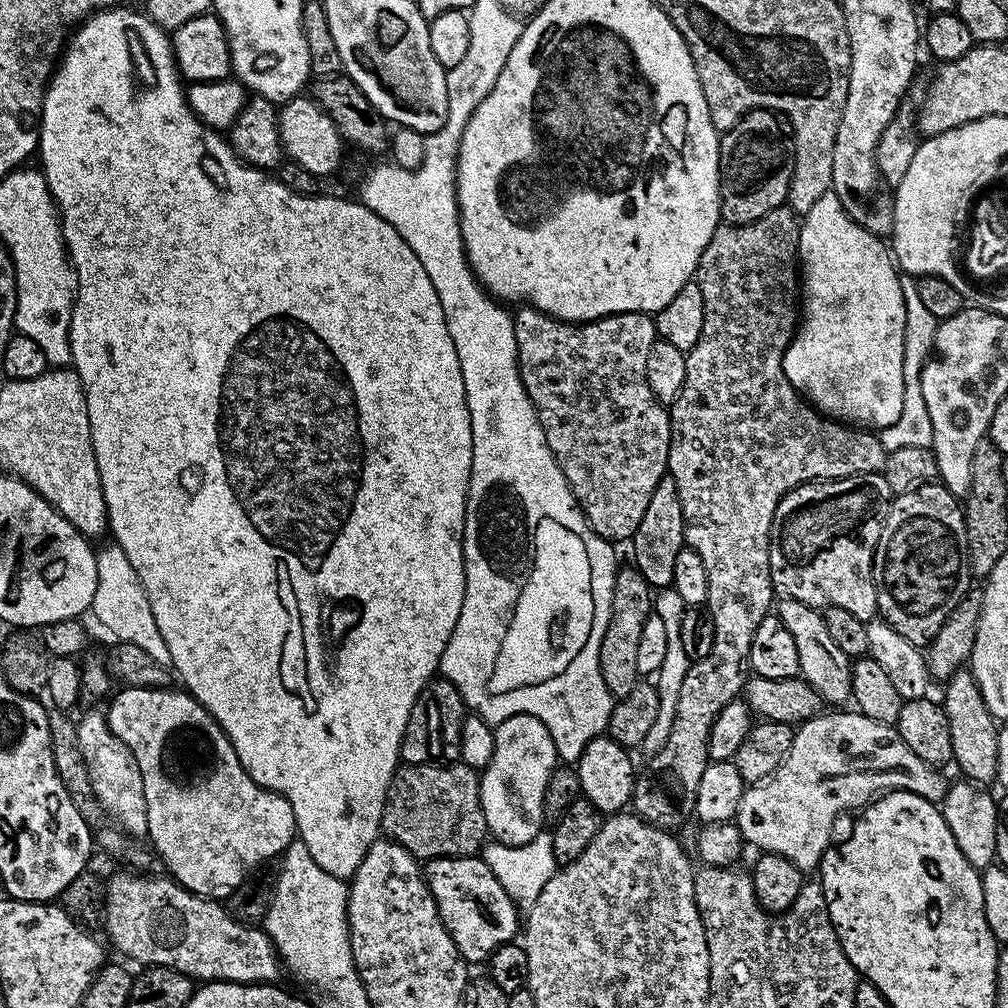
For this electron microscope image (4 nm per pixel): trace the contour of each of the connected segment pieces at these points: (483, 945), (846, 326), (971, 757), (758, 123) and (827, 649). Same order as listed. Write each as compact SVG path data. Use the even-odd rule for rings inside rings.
M479 855L443 856L427 861L422 875L428 881L428 889L450 938L454 938L454 946L458 946L460 957L469 965L487 961L495 948L517 939L521 913Z
M831 191L822 194L822 198L818 198L818 202L814 202L814 206L810 206L810 210L803 213L798 253L798 268L802 273L802 319L799 321L792 341L788 343L787 350L784 351L784 373L801 397L811 401L825 417L837 422L847 422L849 425L858 426L860 421L868 420L864 427L868 430L890 427L902 414L903 332L906 330L906 303L903 302L902 289L899 285L901 273L894 263L893 253L889 249L888 252L884 249L884 243L881 237L870 234L865 228L858 226L858 222L848 217L846 210L842 210L842 202L838 202L838 198Z
M961 668L953 673L944 687L946 690L942 707L950 724L951 752L955 767L958 766L960 774L973 783L993 783L997 772L998 726L989 713L975 678L969 669Z
M753 108L740 117L729 132L720 137L720 219L725 224L749 224L770 210L785 207L792 171L796 165L792 137L785 125L780 125L781 117L767 108Z
M787 598L779 601L778 615L782 626L790 630L794 638L794 647L798 650L798 662L800 663L800 676L812 688L824 702L832 706L840 706L852 694L852 660L842 650L838 650L826 631L826 622L823 615L817 609L811 608L797 600ZM781 603L781 604L780 604ZM832 703L832 704L830 704Z

